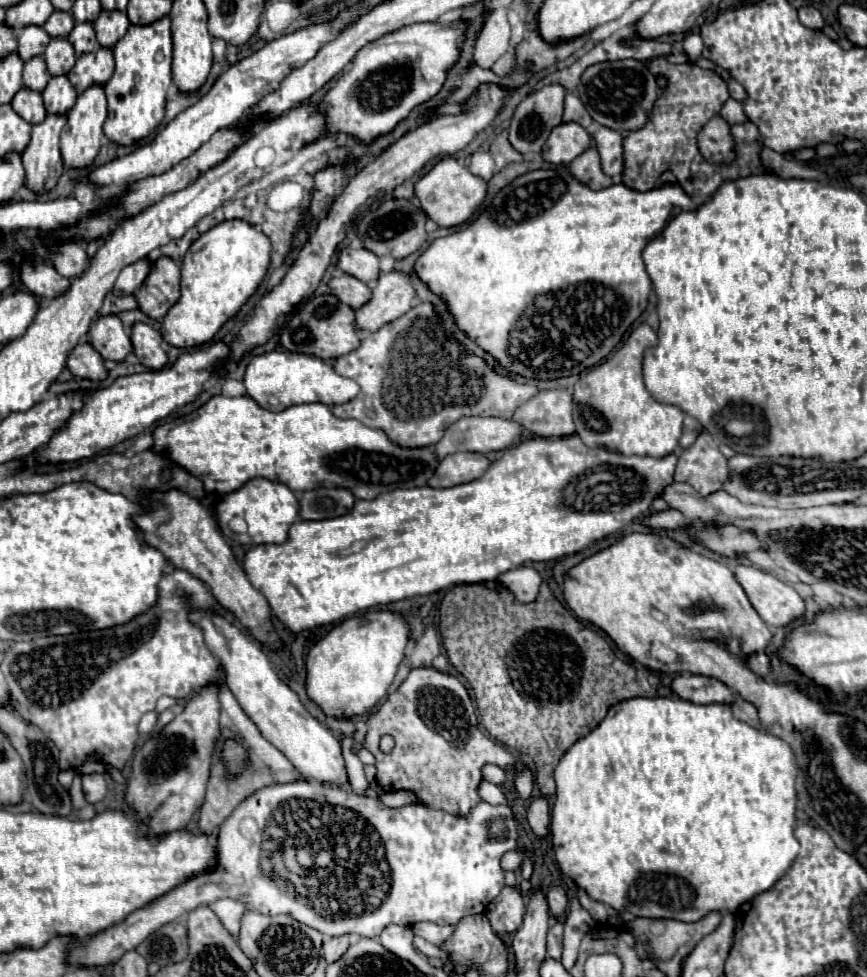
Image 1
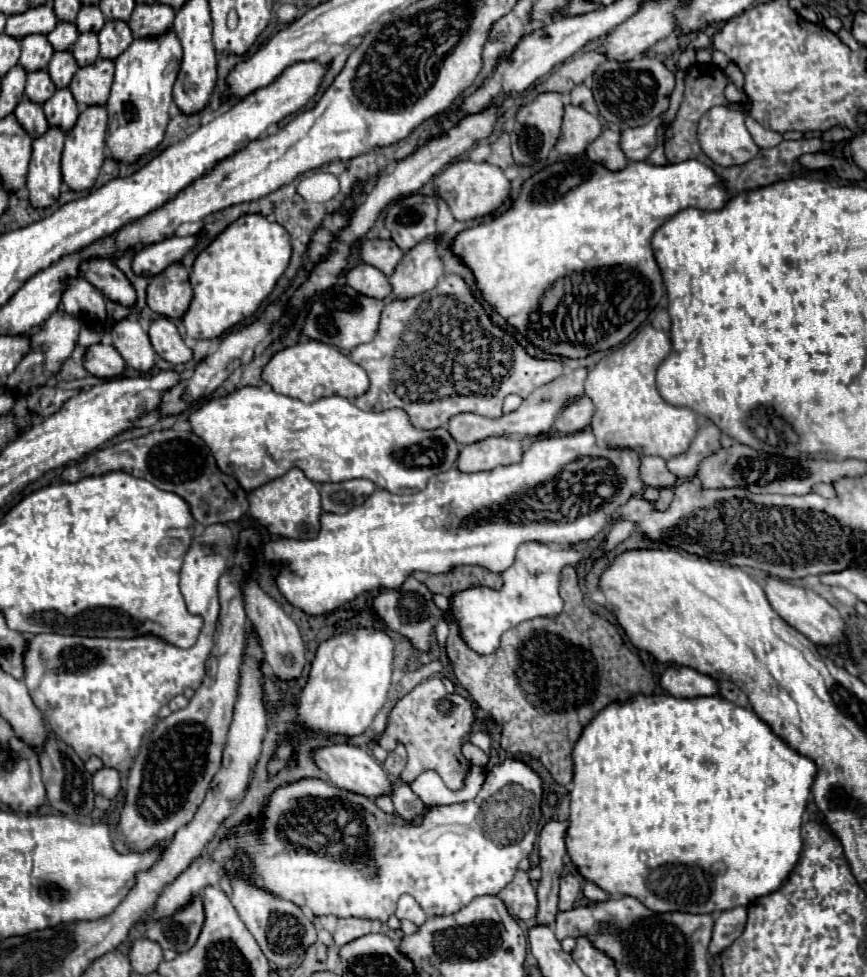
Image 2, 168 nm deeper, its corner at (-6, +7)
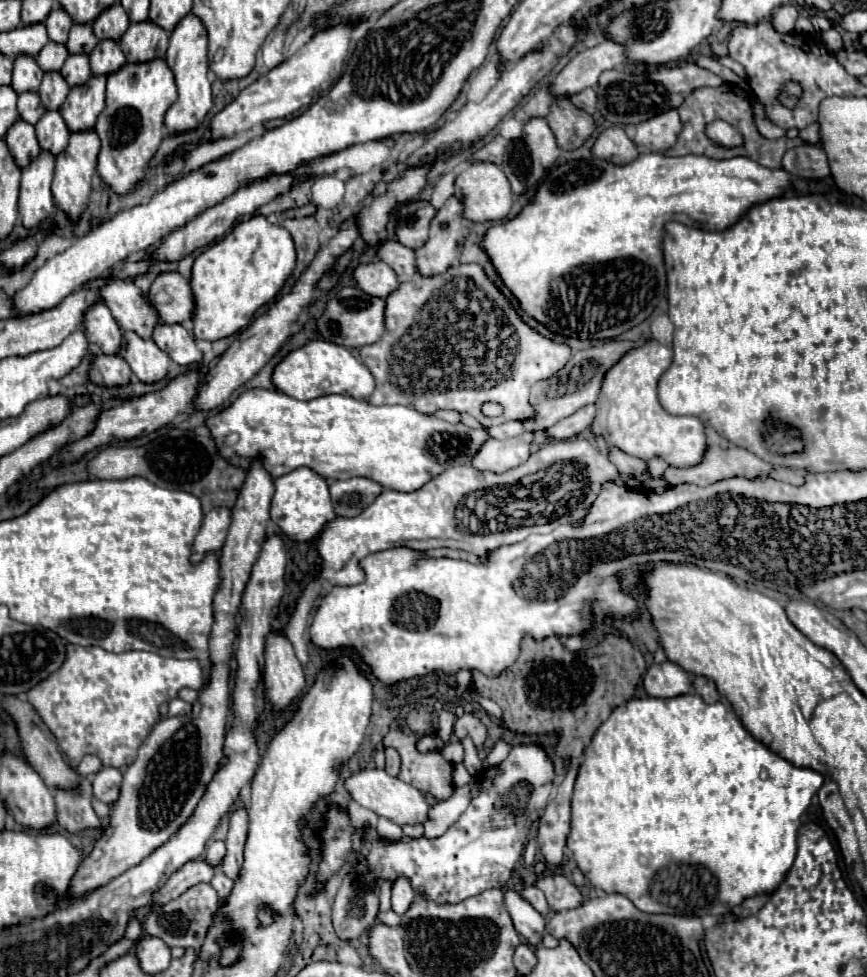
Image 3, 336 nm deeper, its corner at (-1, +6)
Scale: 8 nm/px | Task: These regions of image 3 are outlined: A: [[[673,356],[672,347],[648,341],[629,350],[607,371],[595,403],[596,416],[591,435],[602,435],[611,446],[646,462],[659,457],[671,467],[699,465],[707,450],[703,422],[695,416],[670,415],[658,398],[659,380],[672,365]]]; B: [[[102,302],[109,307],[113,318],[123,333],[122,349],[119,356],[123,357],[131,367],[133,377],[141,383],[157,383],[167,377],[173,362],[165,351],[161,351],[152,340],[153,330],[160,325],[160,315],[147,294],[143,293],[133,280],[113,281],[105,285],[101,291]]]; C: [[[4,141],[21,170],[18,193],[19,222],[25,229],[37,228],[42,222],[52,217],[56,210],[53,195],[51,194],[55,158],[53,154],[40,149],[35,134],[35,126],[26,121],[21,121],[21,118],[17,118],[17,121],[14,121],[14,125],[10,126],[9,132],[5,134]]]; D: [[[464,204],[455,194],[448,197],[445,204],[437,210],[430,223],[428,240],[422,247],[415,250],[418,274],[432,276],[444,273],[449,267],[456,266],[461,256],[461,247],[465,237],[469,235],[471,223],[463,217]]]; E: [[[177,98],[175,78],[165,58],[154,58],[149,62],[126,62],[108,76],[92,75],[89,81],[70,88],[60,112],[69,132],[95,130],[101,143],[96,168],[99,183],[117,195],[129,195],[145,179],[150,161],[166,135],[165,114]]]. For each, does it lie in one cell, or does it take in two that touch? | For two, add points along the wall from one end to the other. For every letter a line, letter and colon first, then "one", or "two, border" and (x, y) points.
A: one
B: two, border (124, 332), (133, 330), (141, 337), (151, 339)
C: two, border (42, 150), (32, 160), (21, 170)
D: one
E: two, border (106, 76), (105, 104), (96, 118), (94, 129)

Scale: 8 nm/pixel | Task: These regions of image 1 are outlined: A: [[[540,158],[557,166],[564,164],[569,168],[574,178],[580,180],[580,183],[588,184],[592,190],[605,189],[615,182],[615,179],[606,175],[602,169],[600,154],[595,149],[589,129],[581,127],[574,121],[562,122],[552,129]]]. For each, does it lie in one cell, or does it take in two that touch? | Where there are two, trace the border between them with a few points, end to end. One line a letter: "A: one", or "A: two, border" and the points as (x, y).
A: two, border (593, 145), (590, 145), (580, 153), (568, 166)

